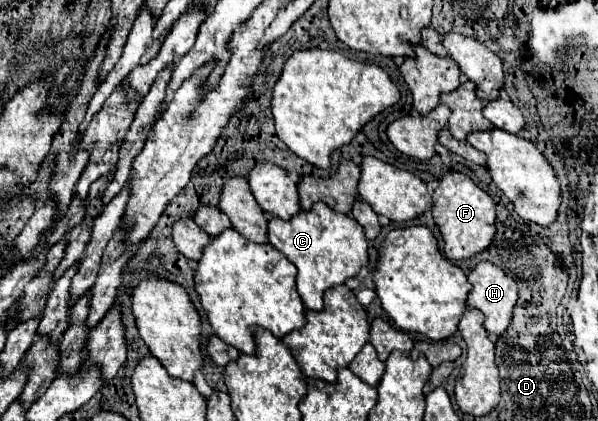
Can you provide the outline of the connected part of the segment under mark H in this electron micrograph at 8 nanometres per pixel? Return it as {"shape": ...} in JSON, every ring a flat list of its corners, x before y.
{"shape":[[488,261,470,269,468,281,472,283,468,307,480,309,486,315,484,327,488,333,502,335,512,321,512,309,518,301,516,281]]}

